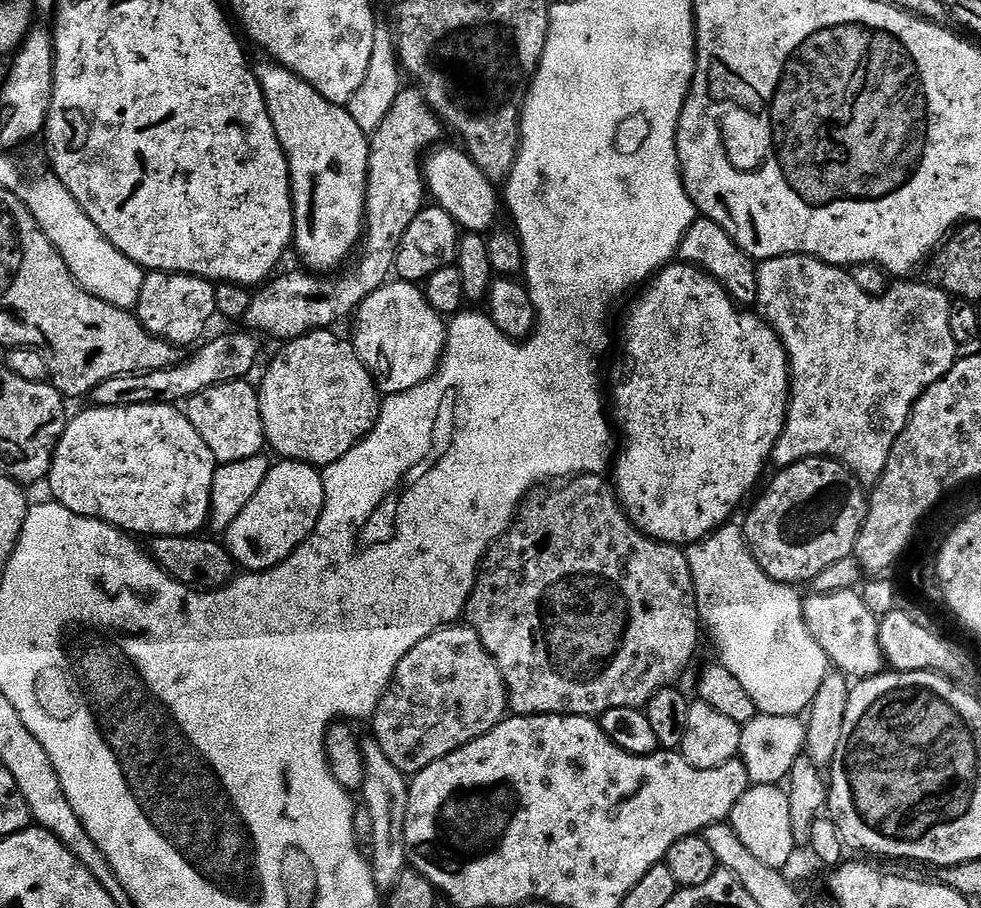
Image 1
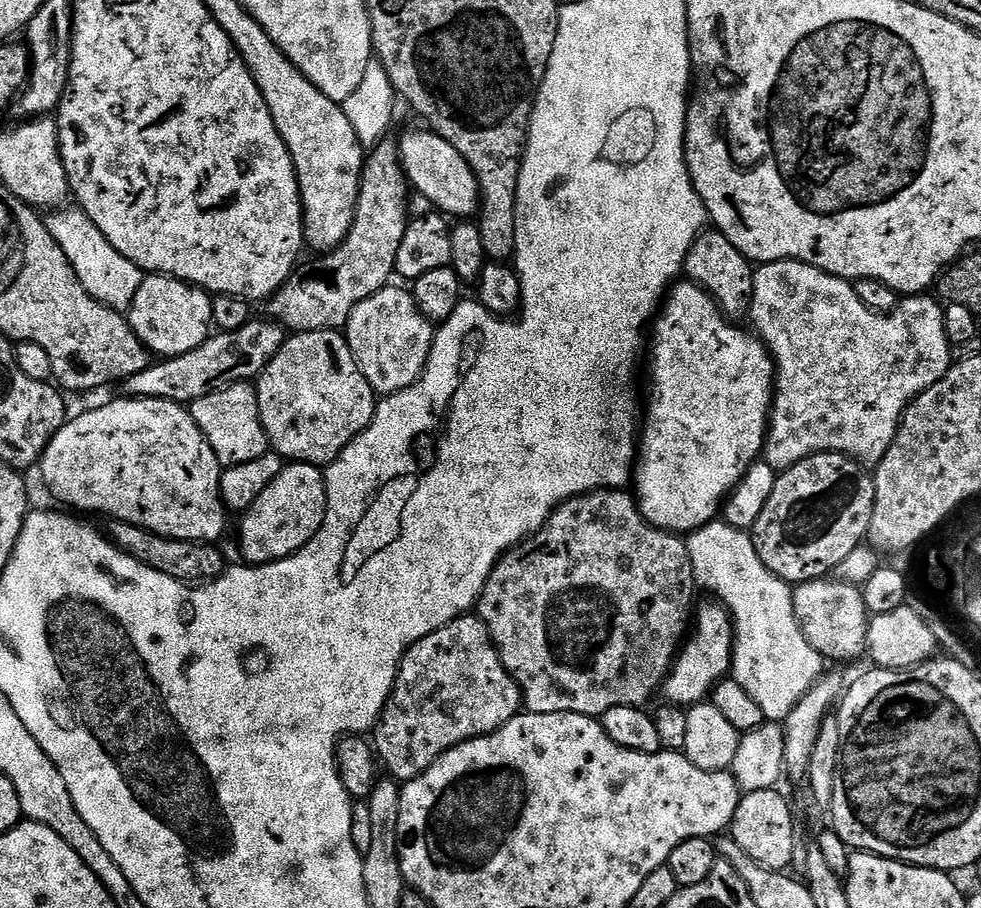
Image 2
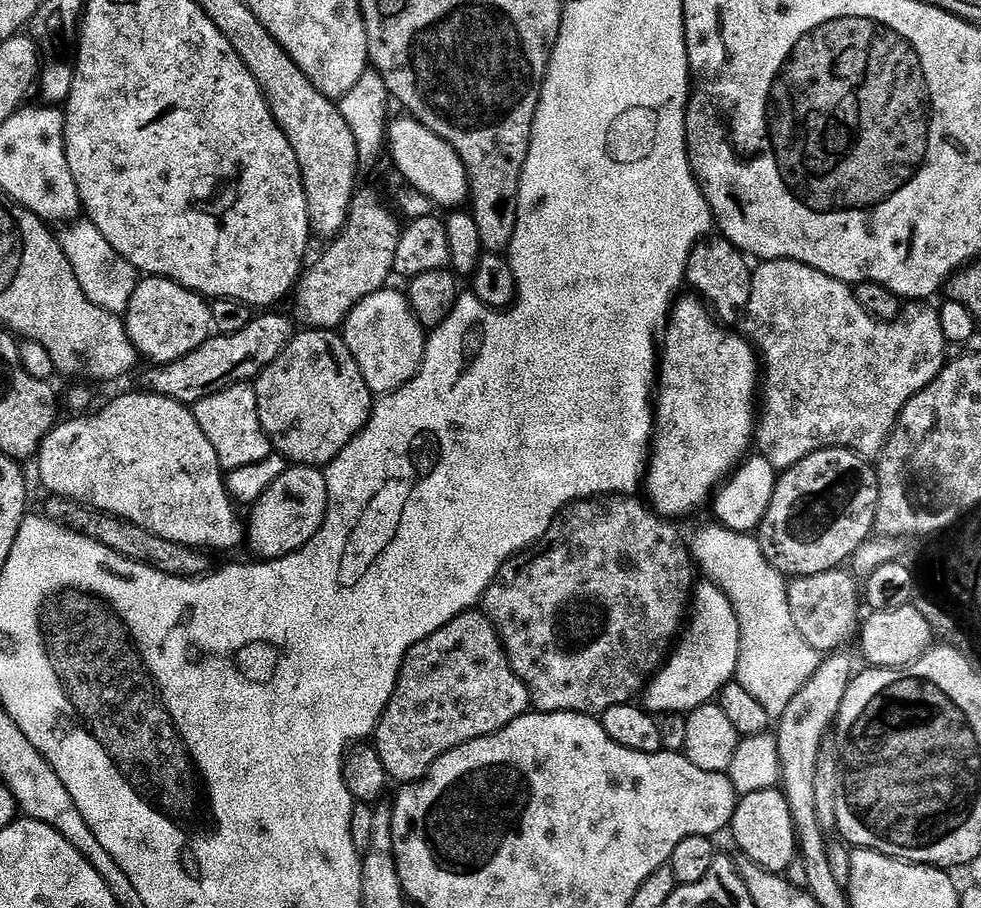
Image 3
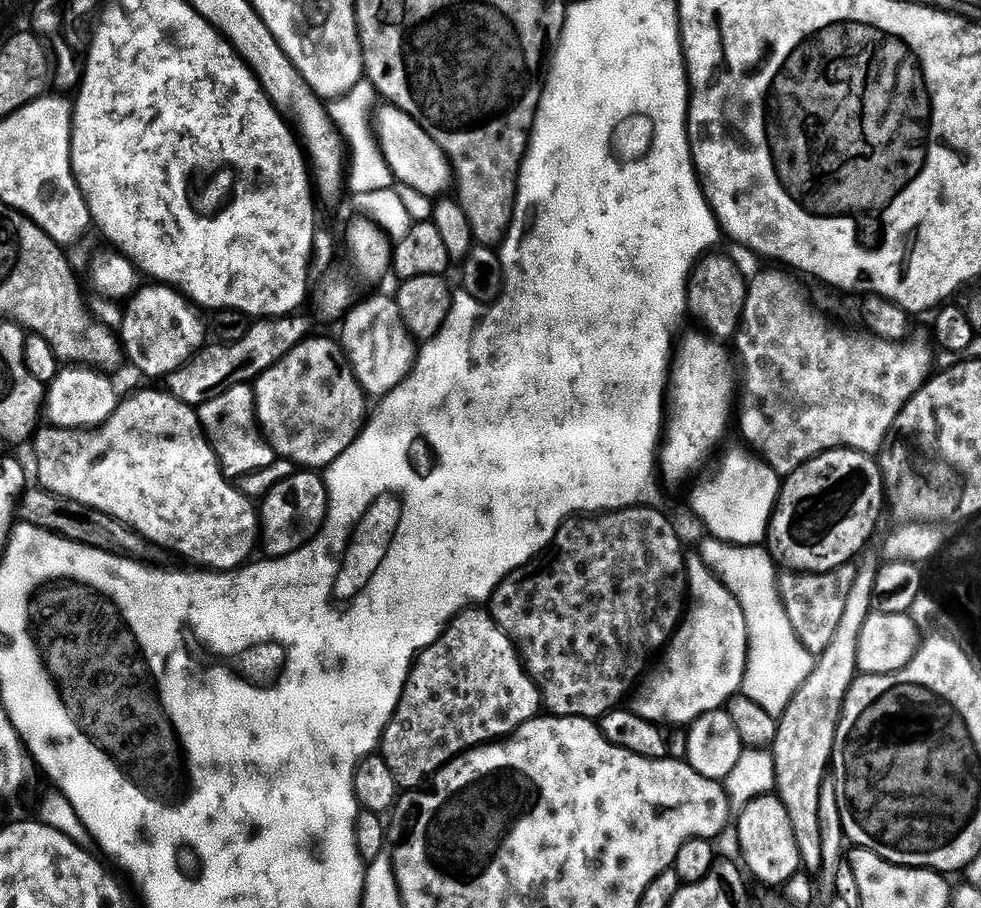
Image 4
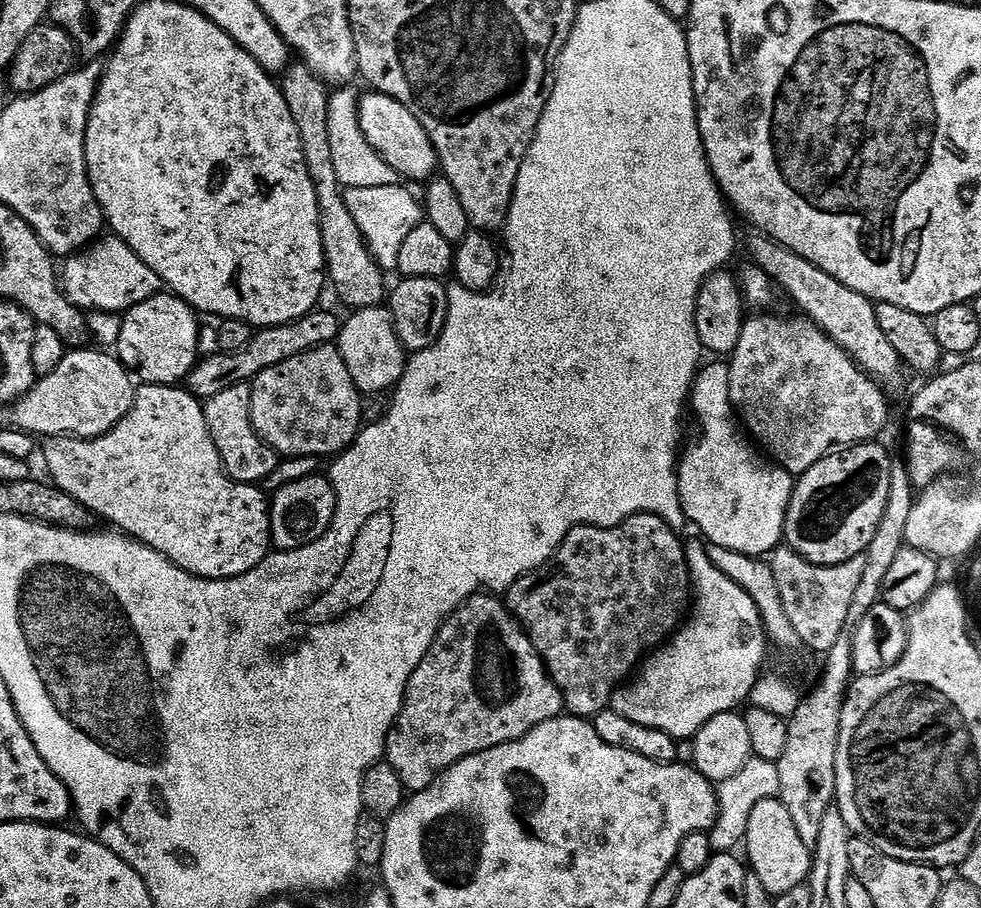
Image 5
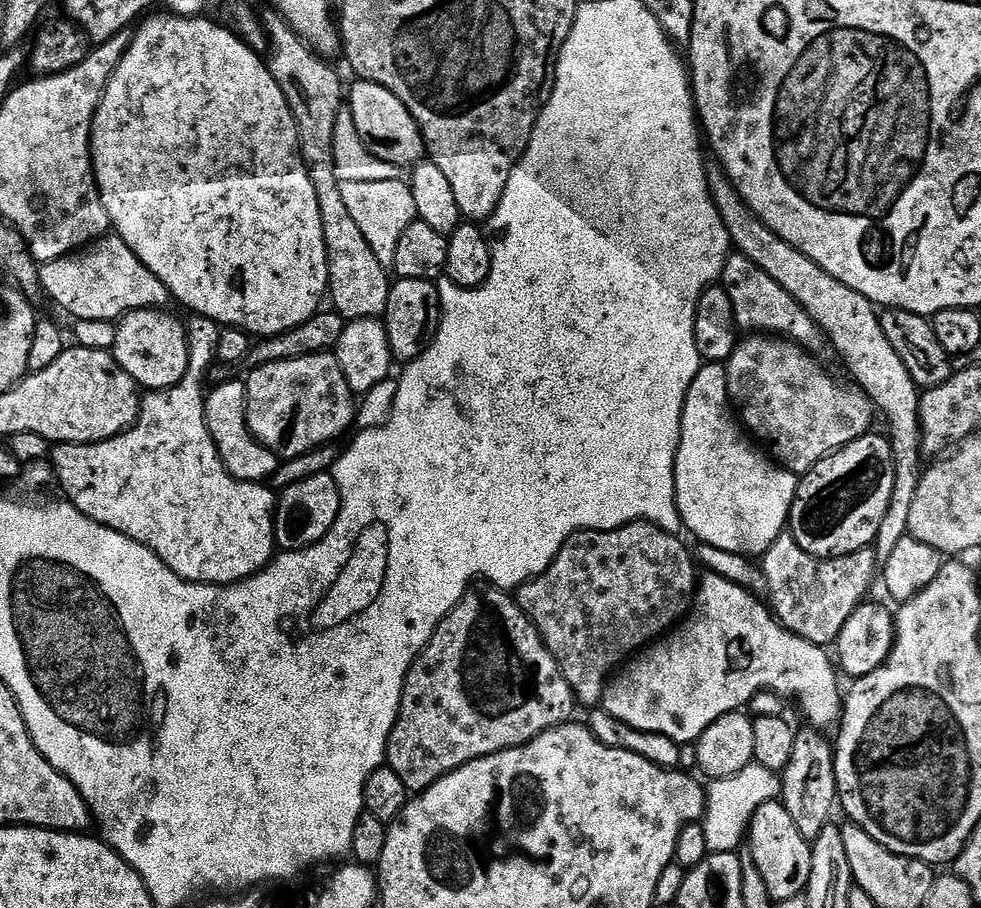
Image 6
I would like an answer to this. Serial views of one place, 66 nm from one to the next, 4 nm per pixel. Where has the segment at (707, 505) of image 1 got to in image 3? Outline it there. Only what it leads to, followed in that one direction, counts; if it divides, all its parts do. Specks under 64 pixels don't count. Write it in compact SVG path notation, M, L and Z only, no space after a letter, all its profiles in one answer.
M679 299L675 303L666 325L666 331L662 336L662 355L658 360L658 399L654 404L654 451L651 453L650 463L646 468L646 488L648 484L649 498L647 497L647 499L650 501L651 507L665 518L677 518L676 516L684 516L687 512L694 511L707 498L708 494L710 493L710 496L717 485L733 471L737 462L745 457L744 451L747 450L748 444L750 448L754 440L754 400L752 404L752 395L755 392L757 395L758 392L758 358L743 335L731 336L728 333L731 331L721 327L699 299L691 299L682 301Z

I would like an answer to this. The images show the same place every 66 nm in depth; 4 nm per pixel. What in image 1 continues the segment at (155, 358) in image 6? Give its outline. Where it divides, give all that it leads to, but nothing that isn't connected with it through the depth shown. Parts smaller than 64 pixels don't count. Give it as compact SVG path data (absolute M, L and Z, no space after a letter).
M148 272L134 314L146 331L162 340L177 346L199 345L205 339L208 323L216 316L216 284L184 272Z

